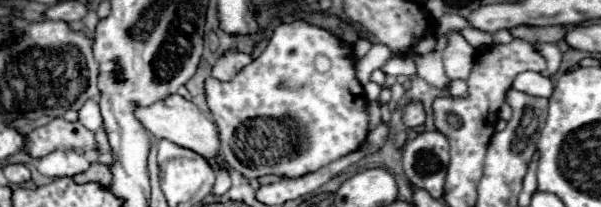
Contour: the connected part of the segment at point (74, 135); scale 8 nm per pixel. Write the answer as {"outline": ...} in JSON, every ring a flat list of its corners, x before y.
{"outline":[[59,117,43,127,33,129,27,135,25,151,29,151,33,157,39,159,59,147,91,153,95,149,95,137,81,123,69,123]]}

